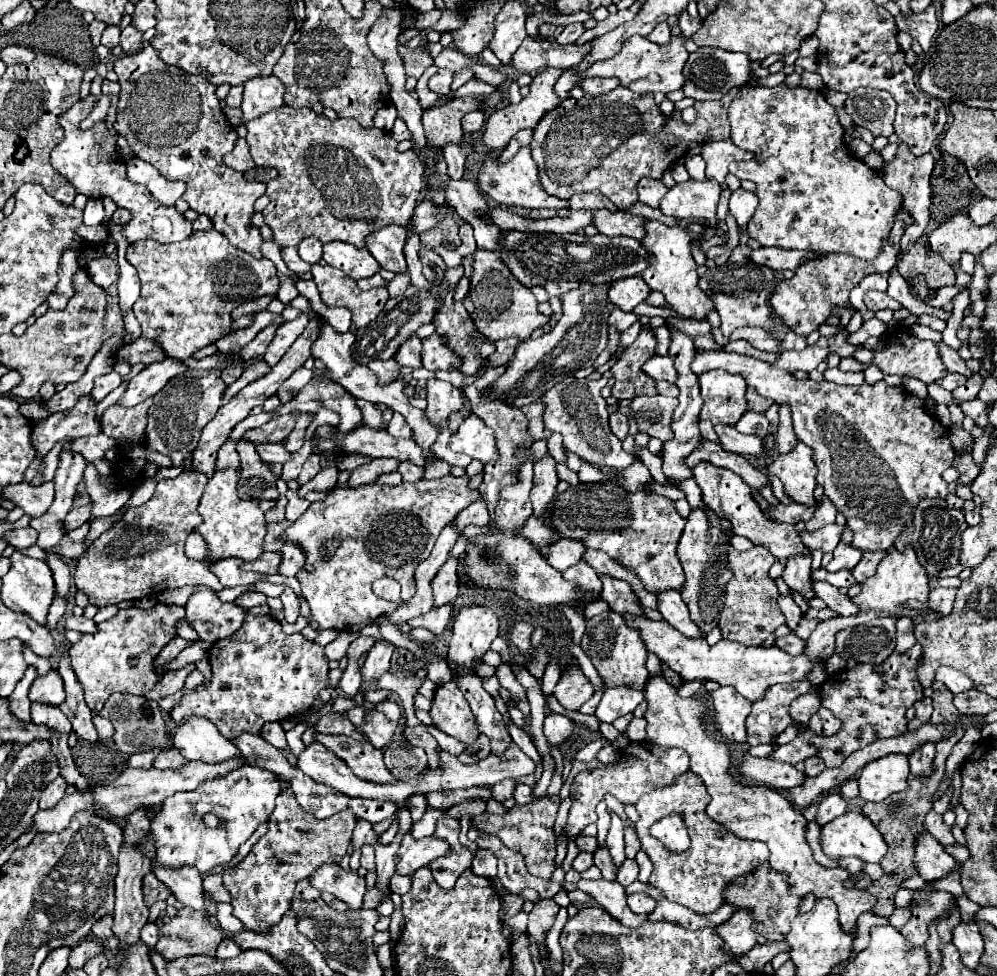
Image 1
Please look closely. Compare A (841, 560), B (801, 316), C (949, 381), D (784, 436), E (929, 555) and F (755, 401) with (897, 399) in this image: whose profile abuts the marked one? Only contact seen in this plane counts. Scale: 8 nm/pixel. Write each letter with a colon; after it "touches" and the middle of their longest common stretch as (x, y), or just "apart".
A: touches (856, 548)
B: apart
C: apart
D: touches (792, 420)
E: touches (912, 515)
F: touches (760, 394)

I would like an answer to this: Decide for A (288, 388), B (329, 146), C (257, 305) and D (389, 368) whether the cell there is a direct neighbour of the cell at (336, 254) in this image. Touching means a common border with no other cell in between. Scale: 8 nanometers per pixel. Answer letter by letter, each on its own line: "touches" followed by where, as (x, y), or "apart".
A: apart
B: touches (345, 242)
C: apart
D: apart

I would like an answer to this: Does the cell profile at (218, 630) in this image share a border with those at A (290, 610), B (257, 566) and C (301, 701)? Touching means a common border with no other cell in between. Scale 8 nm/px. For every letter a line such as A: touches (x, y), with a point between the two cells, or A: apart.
A: apart
B: apart
C: touches (234, 632)

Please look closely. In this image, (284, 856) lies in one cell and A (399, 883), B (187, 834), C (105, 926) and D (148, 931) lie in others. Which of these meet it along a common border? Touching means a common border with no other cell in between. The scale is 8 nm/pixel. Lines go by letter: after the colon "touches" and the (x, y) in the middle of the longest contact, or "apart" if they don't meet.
A: apart
B: touches (274, 804)
C: apart
D: apart

